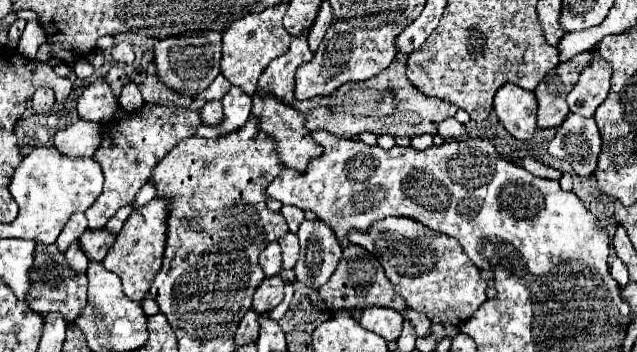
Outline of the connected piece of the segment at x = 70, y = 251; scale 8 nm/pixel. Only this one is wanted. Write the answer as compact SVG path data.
M73 242L73 244L67 248L65 258L67 258L67 264L69 264L69 268L73 270L73 274L81 274L81 272L85 272L87 266L89 266L87 256L81 252L81 248L79 248L77 242Z

